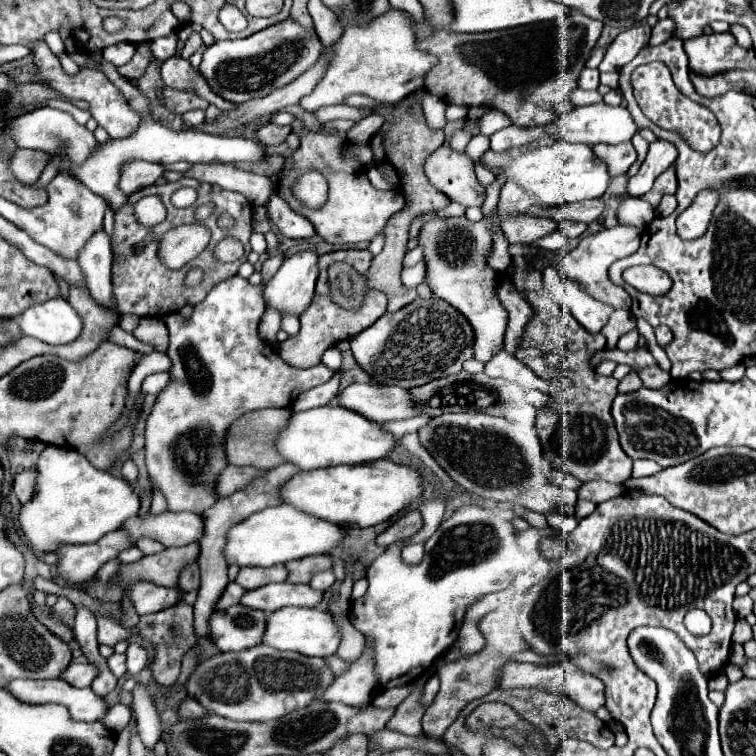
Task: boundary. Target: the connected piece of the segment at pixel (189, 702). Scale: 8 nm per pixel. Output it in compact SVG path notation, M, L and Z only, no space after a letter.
M185 698L185 700L179 704L177 714L179 714L181 718L201 718L201 716L207 714L207 710L205 710L197 700Z

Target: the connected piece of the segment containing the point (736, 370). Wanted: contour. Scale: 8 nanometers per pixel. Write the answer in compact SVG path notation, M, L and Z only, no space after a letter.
M737 364L735 366L726 368L720 372L720 375L723 380L729 382L735 382L742 378L745 374L745 366L744 364Z

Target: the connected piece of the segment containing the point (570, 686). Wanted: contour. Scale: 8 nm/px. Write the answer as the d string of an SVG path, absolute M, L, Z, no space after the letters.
M507 662L501 668L499 674L499 688L545 688L549 692L557 692L563 696L569 696L575 704L581 704L581 708L595 712L605 704L603 696L603 682L591 674L581 672L571 662L551 664L551 666L537 666L537 664L519 664L519 662Z

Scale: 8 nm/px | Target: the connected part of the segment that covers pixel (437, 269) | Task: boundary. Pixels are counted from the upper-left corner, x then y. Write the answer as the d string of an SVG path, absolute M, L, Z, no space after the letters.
M507 180L501 188L501 198L497 204L495 218L483 218L479 222L471 222L465 216L459 218L435 218L429 220L419 230L419 246L423 248L423 260L427 264L427 284L437 298L443 298L451 306L455 306L473 326L475 330L475 358L487 362L497 348L503 346L503 334L507 328L509 314L501 308L497 300L497 272L487 264L487 258L493 248L495 226L501 224L505 216L525 214L535 200L521 190L517 184Z

